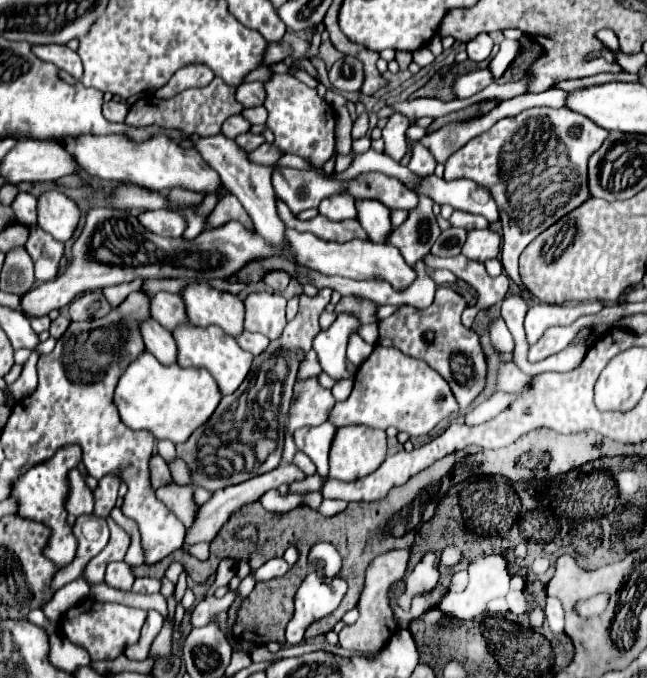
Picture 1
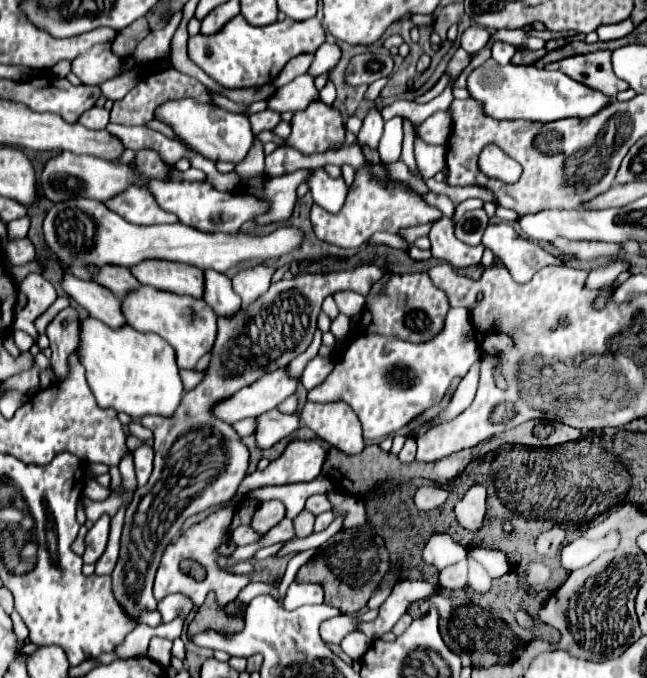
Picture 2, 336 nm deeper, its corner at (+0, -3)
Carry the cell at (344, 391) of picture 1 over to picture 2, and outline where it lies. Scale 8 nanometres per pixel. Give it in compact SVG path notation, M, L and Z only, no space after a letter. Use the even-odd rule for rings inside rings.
M316 356L314 360L310 360L308 366L302 372L302 384L304 384L304 388L312 390L312 388L320 386L326 380L326 376L330 376L332 368L334 368L334 360L326 360L322 356Z

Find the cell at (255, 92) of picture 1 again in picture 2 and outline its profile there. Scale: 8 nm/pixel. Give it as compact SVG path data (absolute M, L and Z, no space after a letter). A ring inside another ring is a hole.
M302 74L294 78L290 84L278 88L268 98L268 110L296 112L296 110L304 110L316 98L318 98L318 90L314 86L314 78L310 74Z

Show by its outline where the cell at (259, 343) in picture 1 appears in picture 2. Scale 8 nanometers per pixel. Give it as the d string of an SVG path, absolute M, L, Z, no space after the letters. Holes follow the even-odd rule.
M206 270L206 290L204 290L204 300L214 308L216 316L232 316L234 312L240 312L240 296L234 294L230 286L230 278L226 274Z

